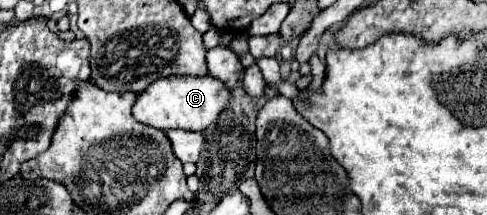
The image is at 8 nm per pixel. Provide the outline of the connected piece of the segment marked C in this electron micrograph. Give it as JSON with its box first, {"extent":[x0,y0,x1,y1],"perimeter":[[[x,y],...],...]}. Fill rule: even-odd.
{"extent":[132,76,230,130],"perimeter":[[[166,76],[154,80],[136,96],[132,114],[138,122],[150,124],[158,130],[204,130],[216,122],[220,112],[230,102],[230,90],[212,76]]]}

